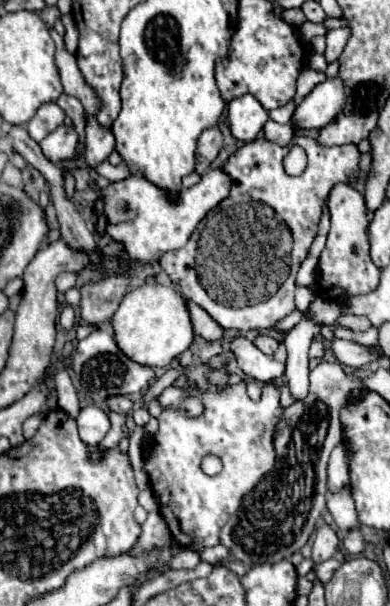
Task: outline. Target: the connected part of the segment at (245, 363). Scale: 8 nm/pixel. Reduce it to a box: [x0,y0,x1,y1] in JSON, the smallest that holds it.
[232,337,286,383]

